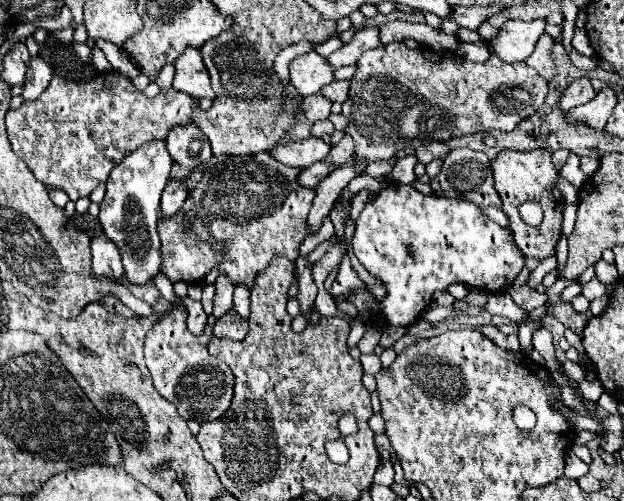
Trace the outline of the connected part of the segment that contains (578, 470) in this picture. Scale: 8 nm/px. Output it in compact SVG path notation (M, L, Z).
M567 448L567 454L565 454L565 468L564 475L568 478L573 478L573 480L579 480L581 476L585 476L589 472L589 466L585 462L581 462L575 452L571 448Z

